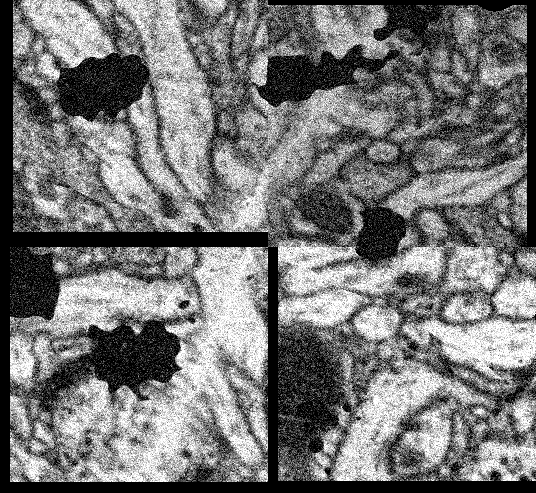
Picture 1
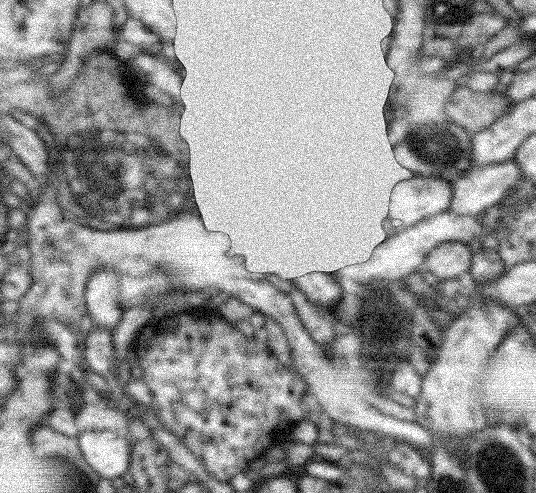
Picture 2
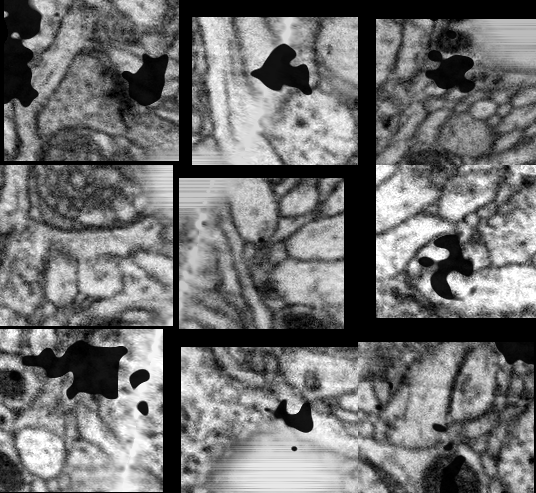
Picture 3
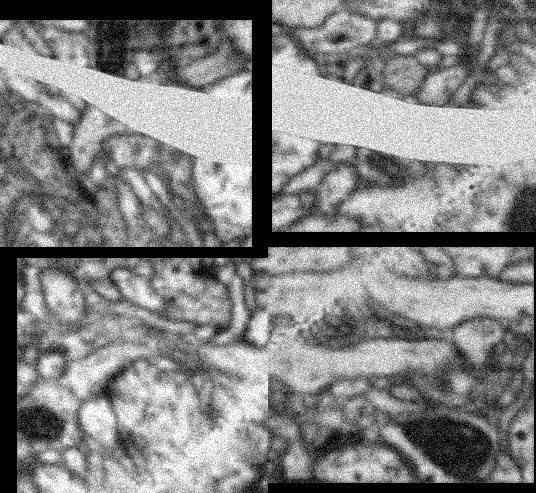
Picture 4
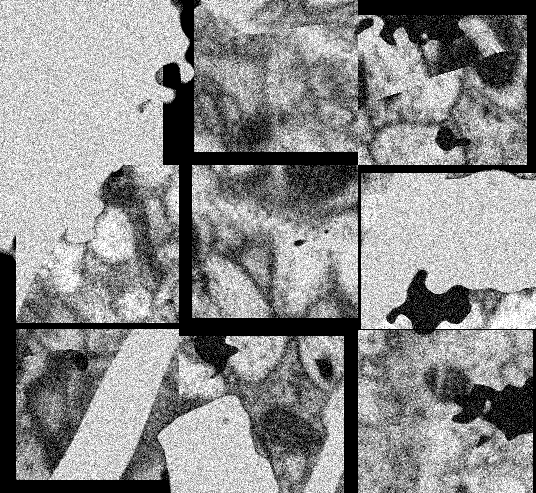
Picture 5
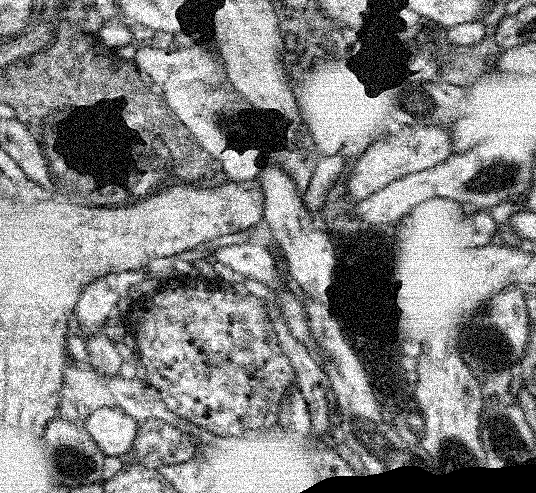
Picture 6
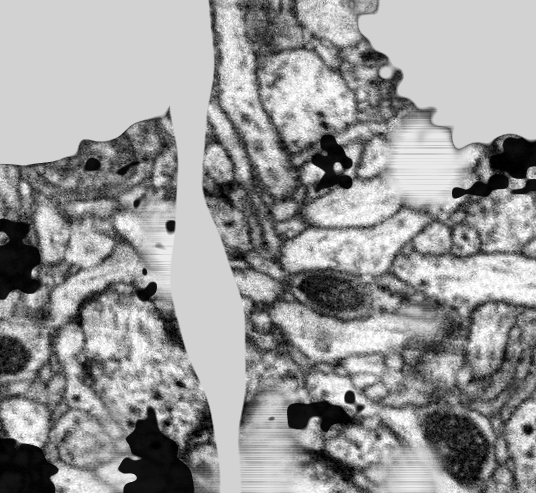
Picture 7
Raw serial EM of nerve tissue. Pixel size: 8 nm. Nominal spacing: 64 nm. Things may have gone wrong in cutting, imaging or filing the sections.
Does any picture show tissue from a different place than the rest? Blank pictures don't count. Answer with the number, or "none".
5

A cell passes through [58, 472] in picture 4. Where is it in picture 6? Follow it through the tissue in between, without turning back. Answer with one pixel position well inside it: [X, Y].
[115, 430]

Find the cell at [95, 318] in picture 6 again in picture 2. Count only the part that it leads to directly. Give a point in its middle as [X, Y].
[103, 294]

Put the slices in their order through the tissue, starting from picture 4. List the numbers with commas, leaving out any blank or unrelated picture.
4, 7, 3, 2, 1, 6

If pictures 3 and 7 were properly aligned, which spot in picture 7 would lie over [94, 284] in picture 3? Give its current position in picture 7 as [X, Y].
[82, 255]

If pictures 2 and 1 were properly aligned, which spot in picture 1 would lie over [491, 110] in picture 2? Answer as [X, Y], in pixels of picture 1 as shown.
[384, 180]

